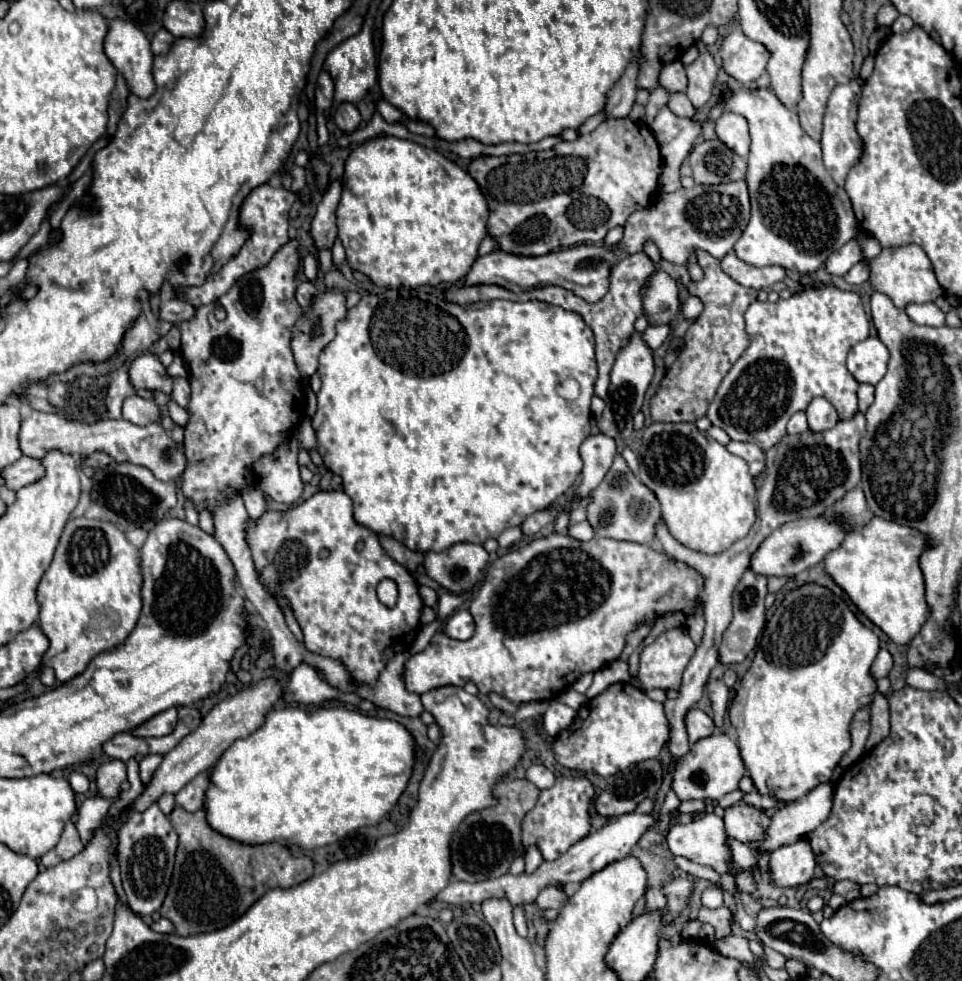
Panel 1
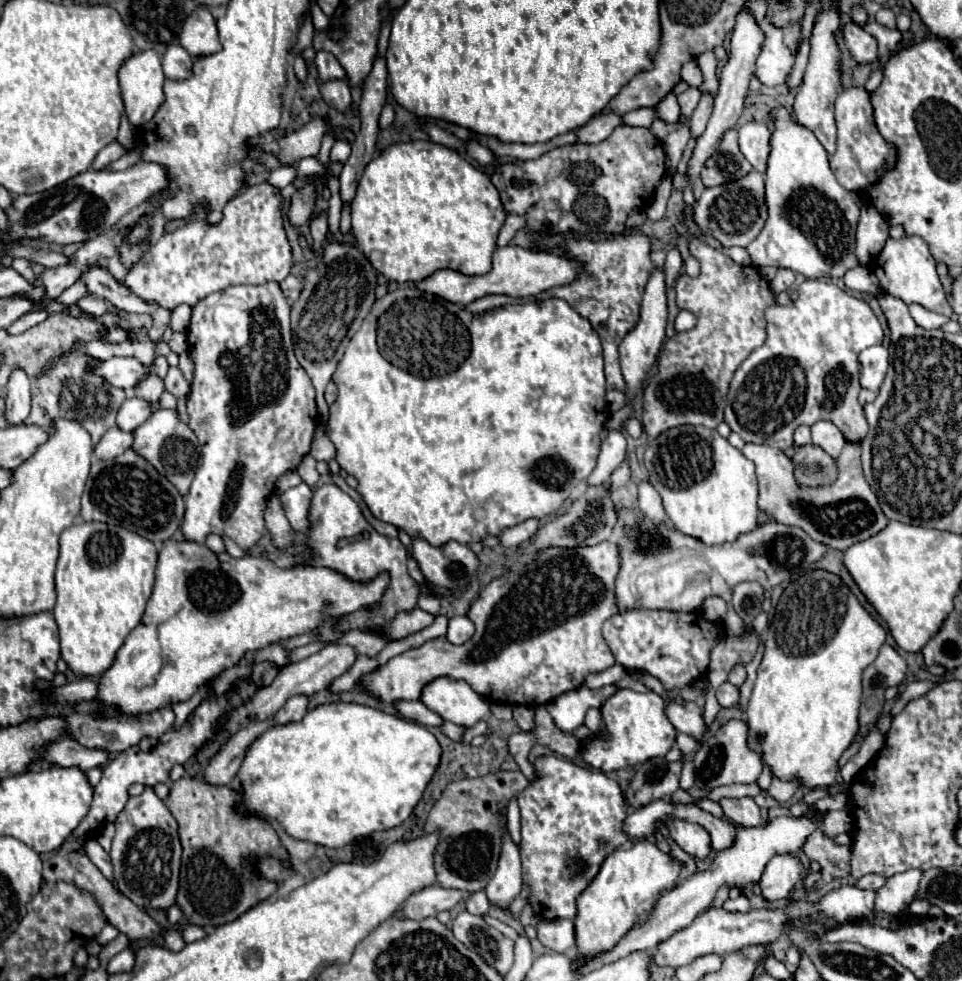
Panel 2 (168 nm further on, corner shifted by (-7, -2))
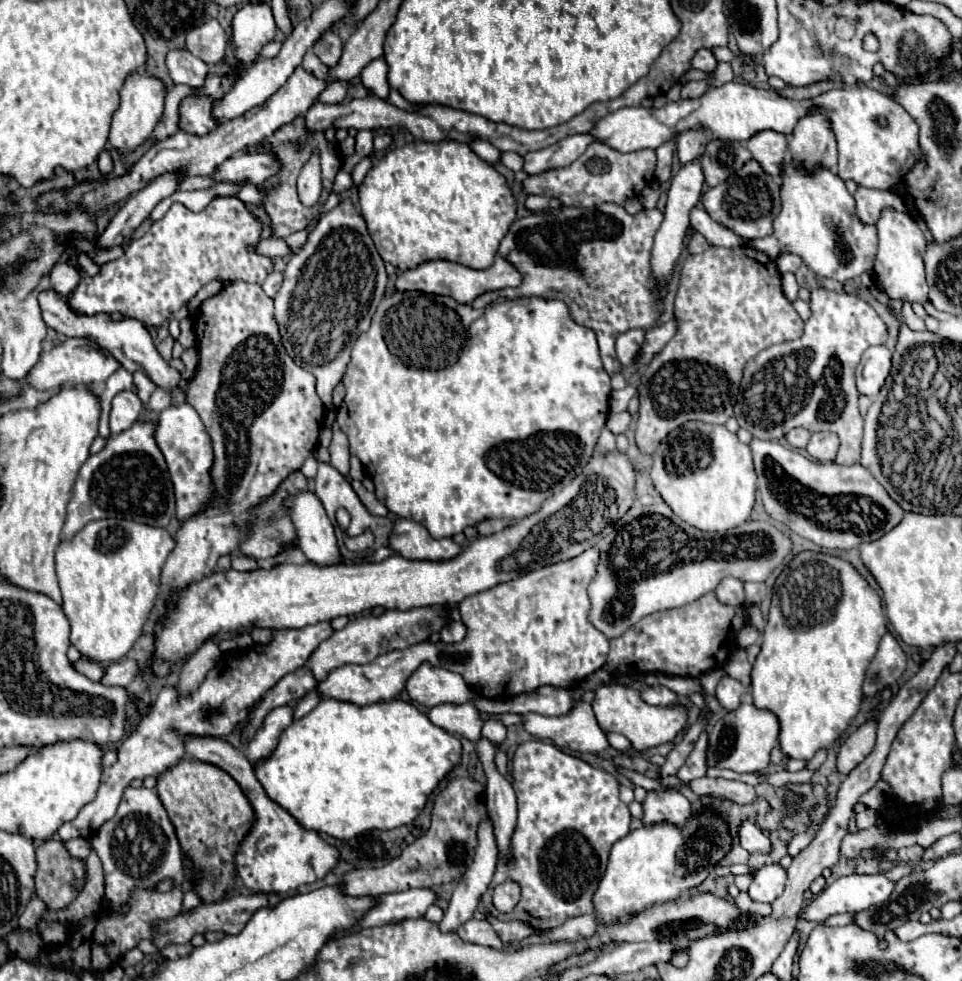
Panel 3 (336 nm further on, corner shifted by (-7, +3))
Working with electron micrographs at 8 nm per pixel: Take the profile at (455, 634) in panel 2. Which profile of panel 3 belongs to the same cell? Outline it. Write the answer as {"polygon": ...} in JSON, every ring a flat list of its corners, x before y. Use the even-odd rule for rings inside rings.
{"polygon":[[449,621,443,629,441,629,441,641,445,643,459,643,467,633,467,627,461,621]]}

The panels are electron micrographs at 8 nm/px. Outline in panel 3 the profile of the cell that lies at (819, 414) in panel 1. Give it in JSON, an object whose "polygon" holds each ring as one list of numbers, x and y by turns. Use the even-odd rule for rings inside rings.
{"polygon":[[831,431,813,433,807,443,809,455,819,461,833,461,837,455,837,449,839,449,839,437]]}

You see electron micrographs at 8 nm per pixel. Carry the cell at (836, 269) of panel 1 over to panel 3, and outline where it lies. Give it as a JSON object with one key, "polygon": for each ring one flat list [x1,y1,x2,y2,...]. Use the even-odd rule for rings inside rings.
{"polygon":[[859,187,855,193,857,201,857,217,863,225,875,225,885,209,905,211,905,203,899,195,891,191,875,191,867,187]]}

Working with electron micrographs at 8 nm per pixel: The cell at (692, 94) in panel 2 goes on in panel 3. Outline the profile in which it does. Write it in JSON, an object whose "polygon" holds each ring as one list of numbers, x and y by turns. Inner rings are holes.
{"polygon":[[707,79,705,81,689,81,681,89,681,99,695,99,701,97,707,91]]}

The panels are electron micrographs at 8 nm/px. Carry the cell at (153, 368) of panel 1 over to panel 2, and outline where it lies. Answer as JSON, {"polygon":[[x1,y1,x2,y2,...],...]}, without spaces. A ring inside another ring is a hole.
{"polygon":[[113,356,109,360,101,360,97,366,89,366,87,372,101,376,111,386,131,390,143,378,147,378,147,374,157,374,157,376,165,378,167,368,169,368,169,364,167,364,165,356,157,356,151,366,143,366,137,358,117,358,117,356]]}

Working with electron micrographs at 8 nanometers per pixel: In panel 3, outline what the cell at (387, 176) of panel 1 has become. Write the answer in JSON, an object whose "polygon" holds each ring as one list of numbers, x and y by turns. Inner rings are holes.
{"polygon":[[443,139,437,143,413,141,391,149,367,173,359,187,359,209,367,223,367,231,379,255,393,267,407,271,433,259,447,259,471,269,487,269,493,265,501,239,515,219,515,197,505,177,493,165,481,161,467,143]]}

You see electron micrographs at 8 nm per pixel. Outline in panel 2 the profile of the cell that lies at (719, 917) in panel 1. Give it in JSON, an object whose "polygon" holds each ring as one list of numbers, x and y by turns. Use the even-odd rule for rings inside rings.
{"polygon":[[741,894,741,896,735,898,735,900,727,900,727,902,723,904,723,908,729,910,729,912,747,912,747,910,749,910,749,898,747,898,745,894]]}

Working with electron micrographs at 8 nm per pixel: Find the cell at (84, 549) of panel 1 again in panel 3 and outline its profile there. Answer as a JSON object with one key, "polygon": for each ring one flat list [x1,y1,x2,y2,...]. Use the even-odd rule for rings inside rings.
{"polygon":[[103,519,87,523,75,537,61,539,55,551,57,579,63,595,63,613,71,625,71,645,91,661,119,661,139,639,151,609,159,595,161,569,169,551,175,547,173,537,161,527,147,527,143,523,125,519]]}

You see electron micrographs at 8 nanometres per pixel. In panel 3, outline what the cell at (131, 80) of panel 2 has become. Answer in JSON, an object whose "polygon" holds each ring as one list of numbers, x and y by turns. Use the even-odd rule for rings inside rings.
{"polygon":[[133,71,127,75,125,85,121,89,121,105,113,115,111,123,111,135,109,143,111,147,119,151,131,151,137,145,145,143,153,131,153,127,159,123,163,115,163,105,165,105,165,85,161,79,153,75,145,75,143,71]]}

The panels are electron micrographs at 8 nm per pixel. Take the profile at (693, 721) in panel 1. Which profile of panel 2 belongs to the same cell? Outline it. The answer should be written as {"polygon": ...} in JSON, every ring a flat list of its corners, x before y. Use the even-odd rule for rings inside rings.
{"polygon":[[675,700,665,704,665,714,669,718,669,722,679,730,685,732,689,736,693,736,695,740,703,738,705,732,705,722,701,716,701,710,693,704,693,702,683,702,677,704]]}

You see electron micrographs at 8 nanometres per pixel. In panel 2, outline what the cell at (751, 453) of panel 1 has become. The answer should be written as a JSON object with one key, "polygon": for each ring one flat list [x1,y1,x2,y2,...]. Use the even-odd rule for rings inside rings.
{"polygon":[[745,444,741,452,757,466,759,510,767,512,773,522,803,528,803,532,807,532,813,540,825,544,829,550,843,552,849,546,879,534,889,524,887,516,883,516,879,508,875,492,863,476,859,444,845,444,843,452,837,458,837,480,835,484,823,488,799,488,799,484,795,484,793,474,795,466,779,448,771,448,767,444]]}

